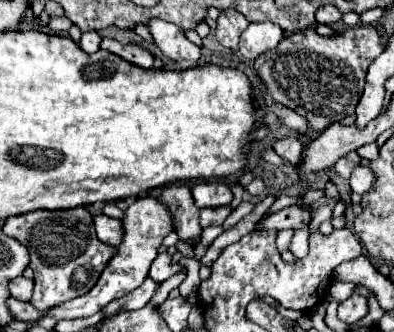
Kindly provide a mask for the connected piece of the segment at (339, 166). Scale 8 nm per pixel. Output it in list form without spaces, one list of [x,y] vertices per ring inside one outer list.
[[[350,152],[350,154],[342,156],[342,158],[340,158],[340,160],[334,164],[334,170],[336,170],[340,176],[350,178],[352,168],[354,168],[354,166],[358,166],[358,162],[360,162],[360,156],[358,156],[356,152]]]

